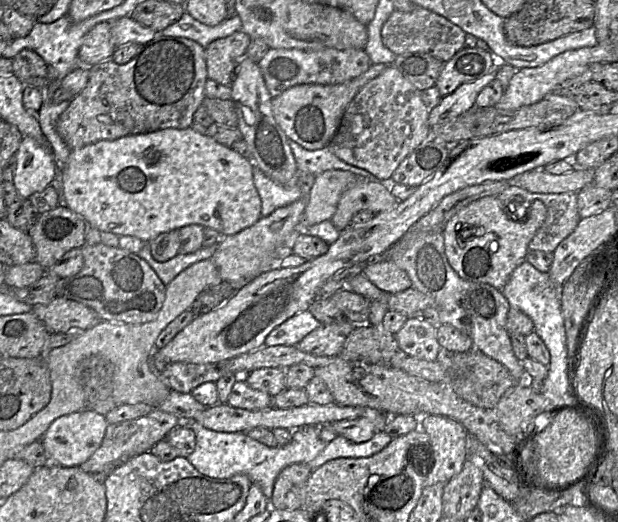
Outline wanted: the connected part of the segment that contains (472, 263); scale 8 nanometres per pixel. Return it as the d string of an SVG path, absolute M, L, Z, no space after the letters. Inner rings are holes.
M497 196L482 197L459 210L442 231L450 266L463 280L489 284L501 290L513 270L526 260L528 244L545 221L547 208L541 201L534 200L526 214L526 220L514 220L502 208Z

